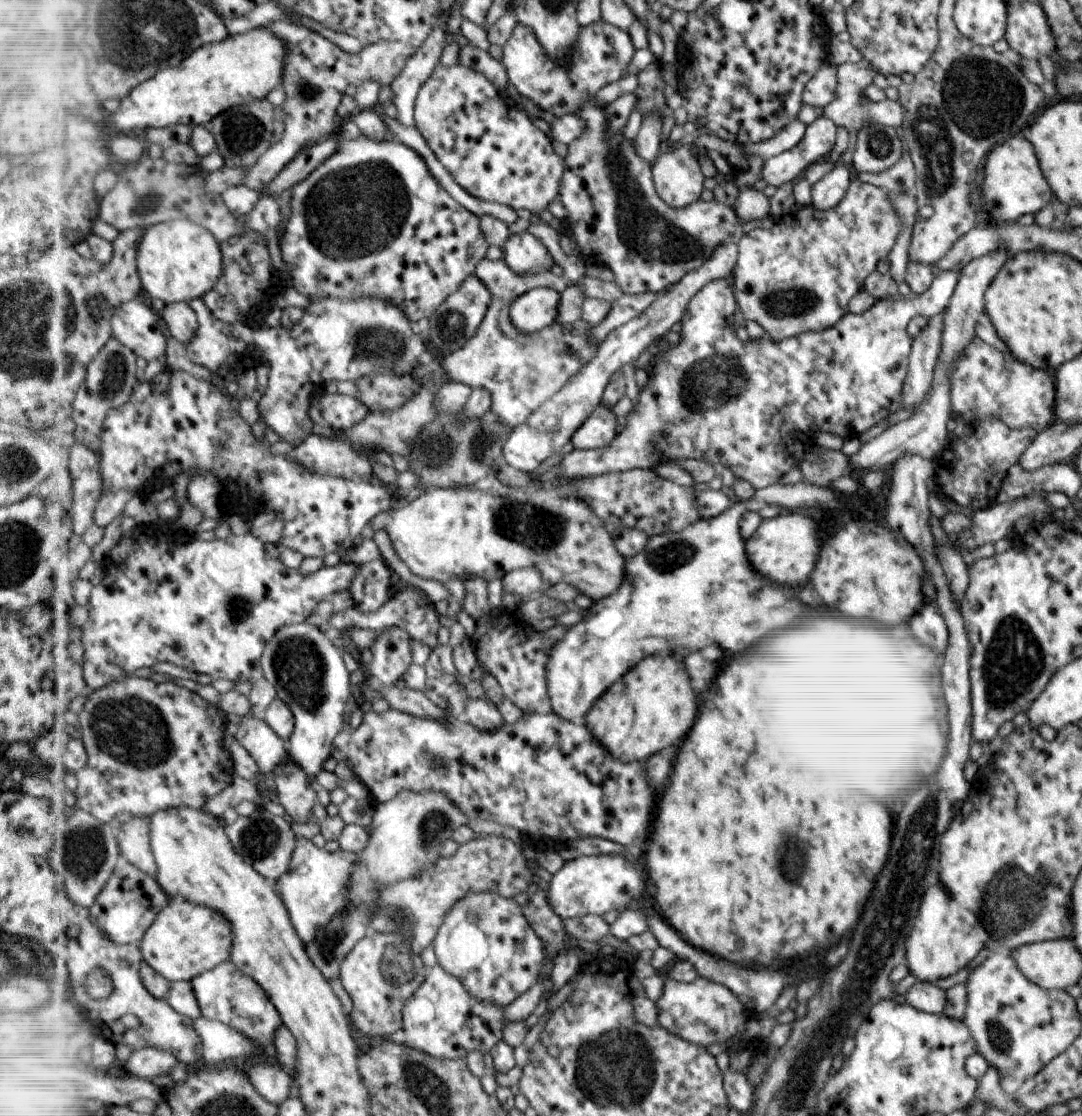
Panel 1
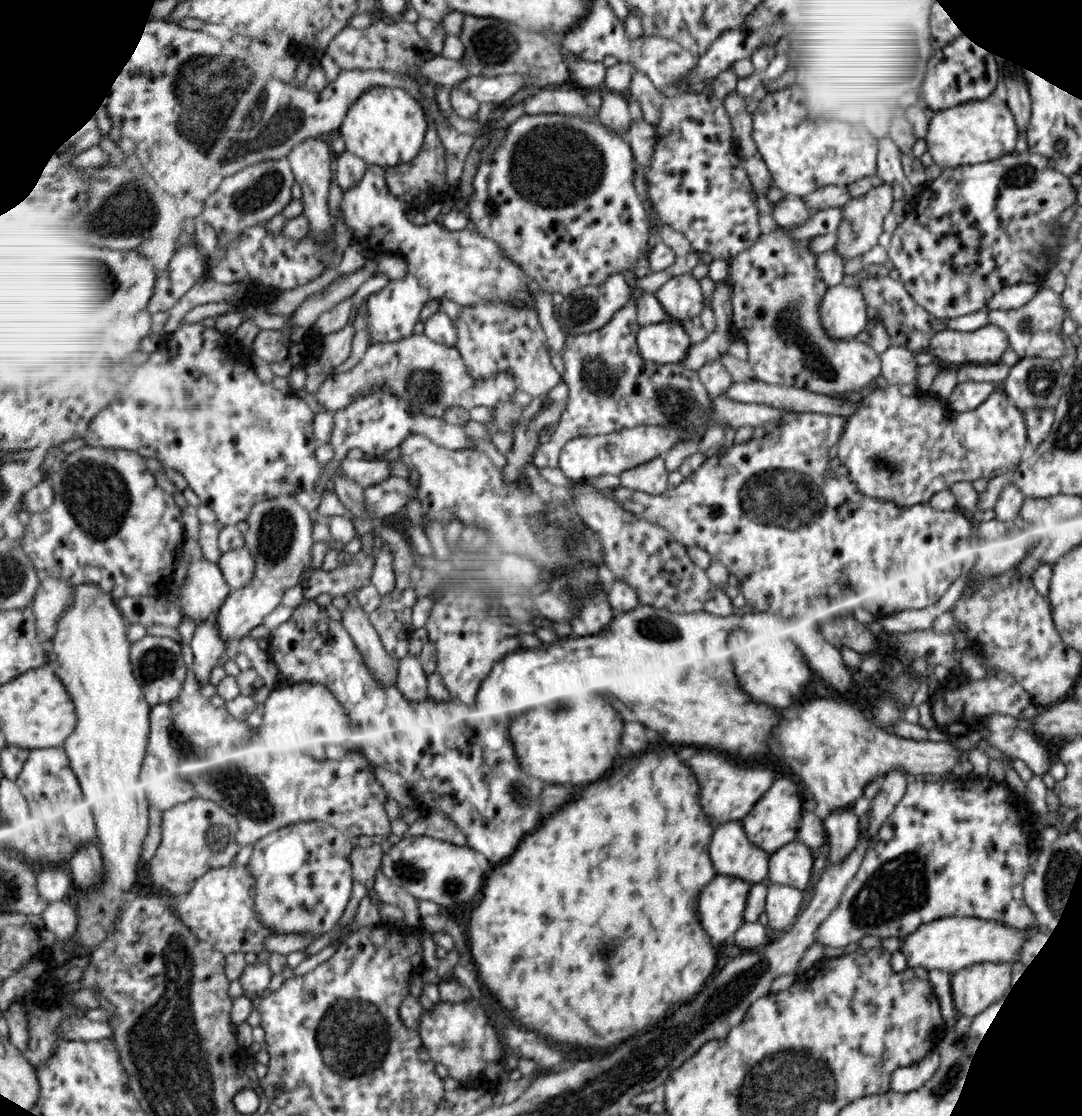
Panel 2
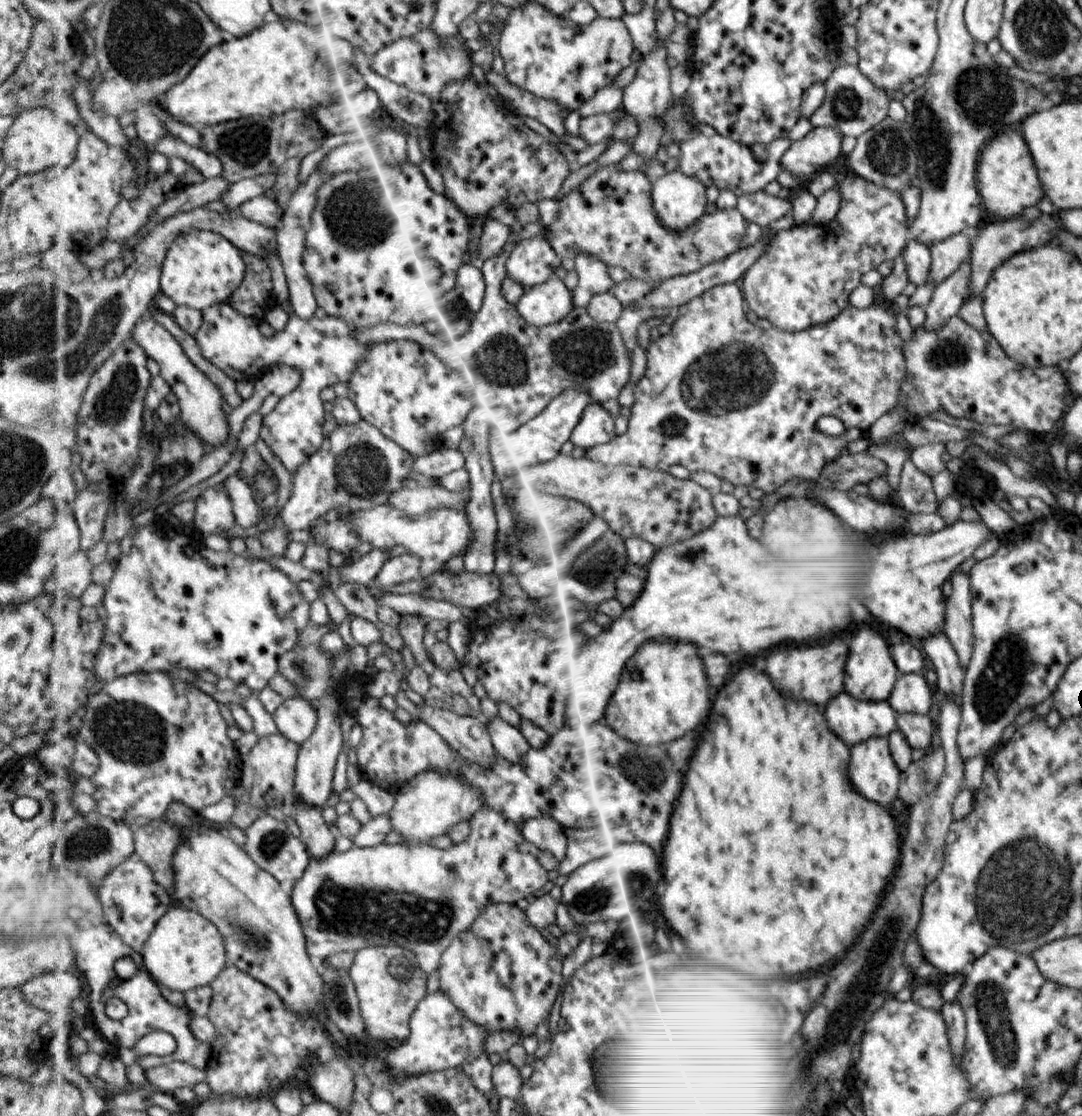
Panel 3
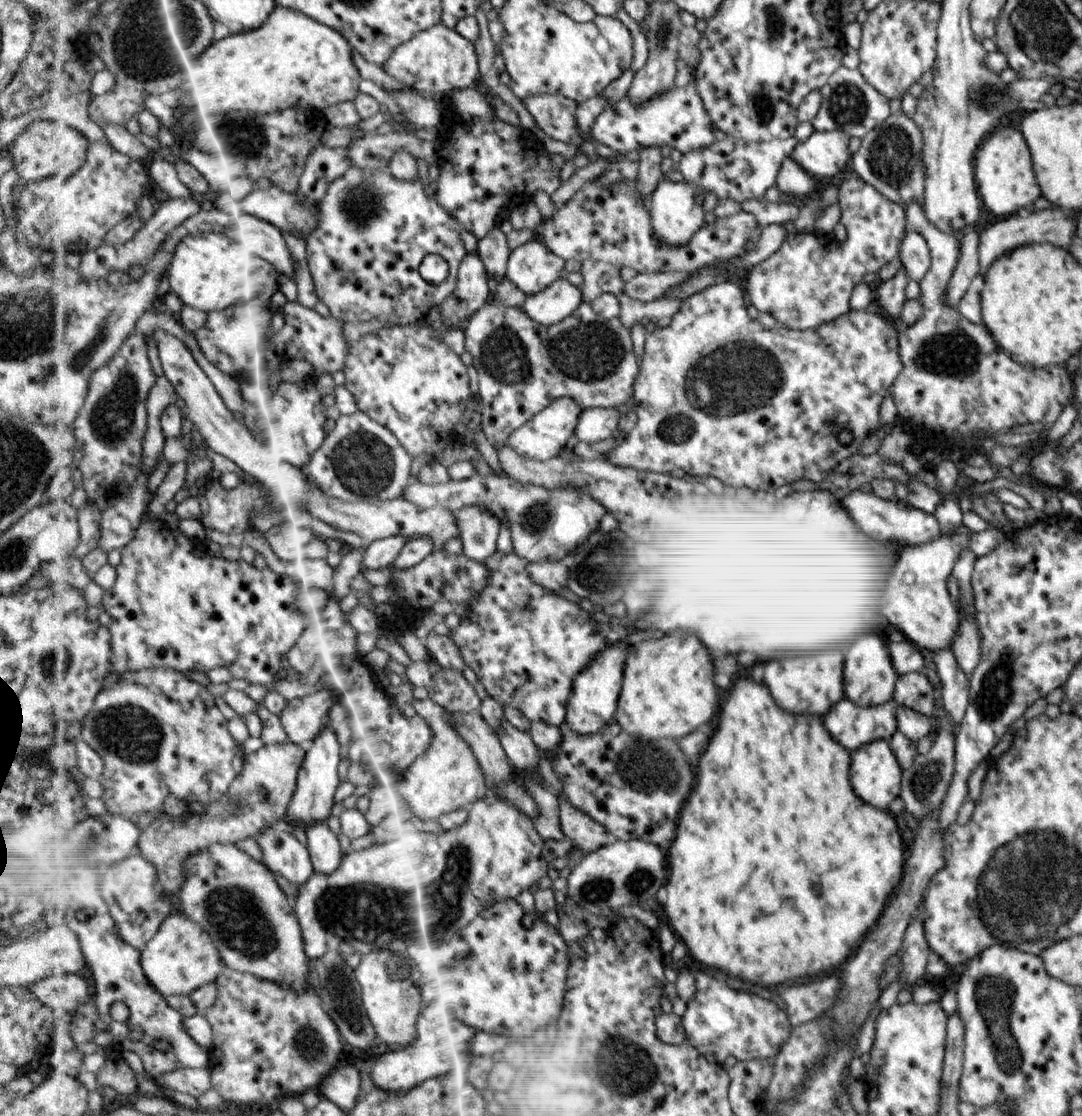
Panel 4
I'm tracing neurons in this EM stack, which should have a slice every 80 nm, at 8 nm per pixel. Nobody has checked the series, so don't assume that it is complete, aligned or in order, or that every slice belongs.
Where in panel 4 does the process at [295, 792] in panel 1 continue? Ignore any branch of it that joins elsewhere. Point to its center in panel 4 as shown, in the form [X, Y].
[327, 853]

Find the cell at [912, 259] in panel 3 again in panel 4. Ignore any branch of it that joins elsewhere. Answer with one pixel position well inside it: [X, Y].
[914, 253]

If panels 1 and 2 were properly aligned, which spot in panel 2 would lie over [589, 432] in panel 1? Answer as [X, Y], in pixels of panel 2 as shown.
[642, 475]

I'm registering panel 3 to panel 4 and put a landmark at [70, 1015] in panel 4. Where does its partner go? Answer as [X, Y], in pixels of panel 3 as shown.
[70, 1014]

